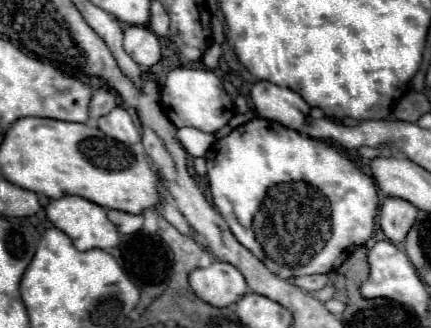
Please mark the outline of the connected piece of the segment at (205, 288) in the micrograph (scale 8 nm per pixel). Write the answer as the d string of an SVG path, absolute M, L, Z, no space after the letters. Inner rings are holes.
M215 260L207 268L193 270L189 274L189 284L203 302L215 308L235 304L241 296L249 292L243 274L235 266L221 260Z

